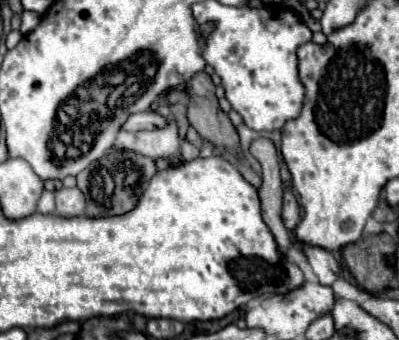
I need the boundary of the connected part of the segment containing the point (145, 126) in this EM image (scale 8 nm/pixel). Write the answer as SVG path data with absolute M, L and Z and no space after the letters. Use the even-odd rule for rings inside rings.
M138 112L122 124L122 130L154 130L156 126L164 126L164 122L166 118L156 112Z

